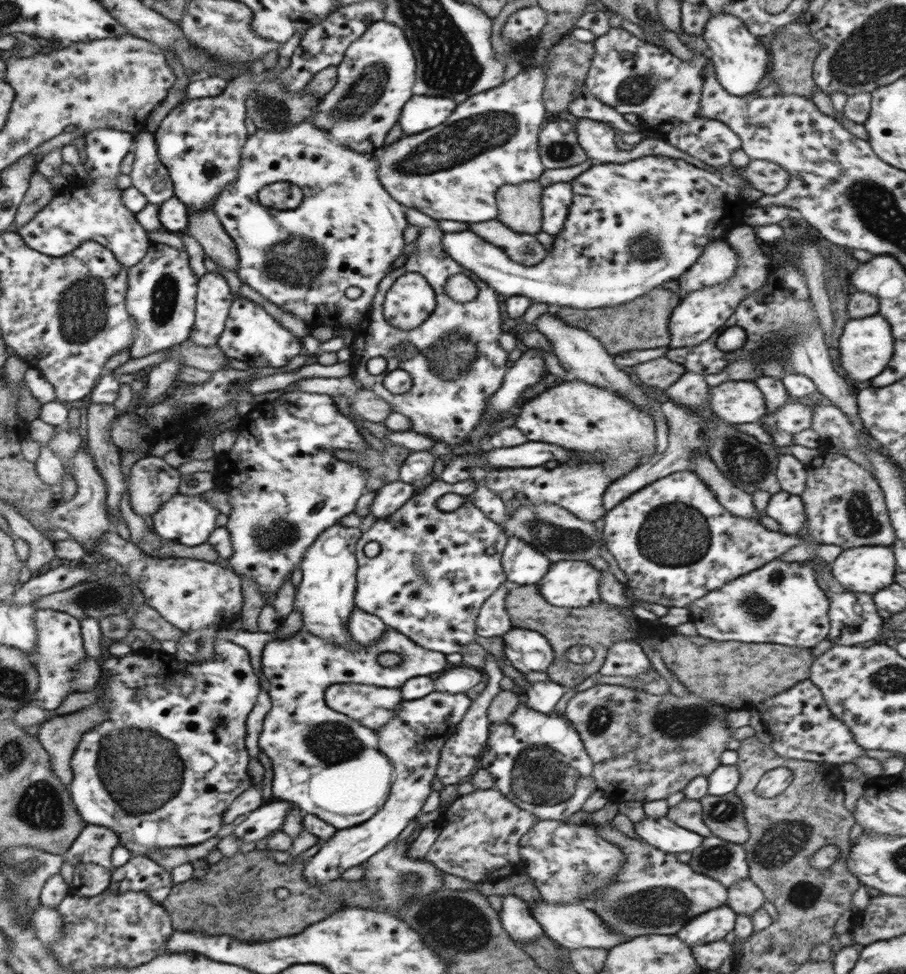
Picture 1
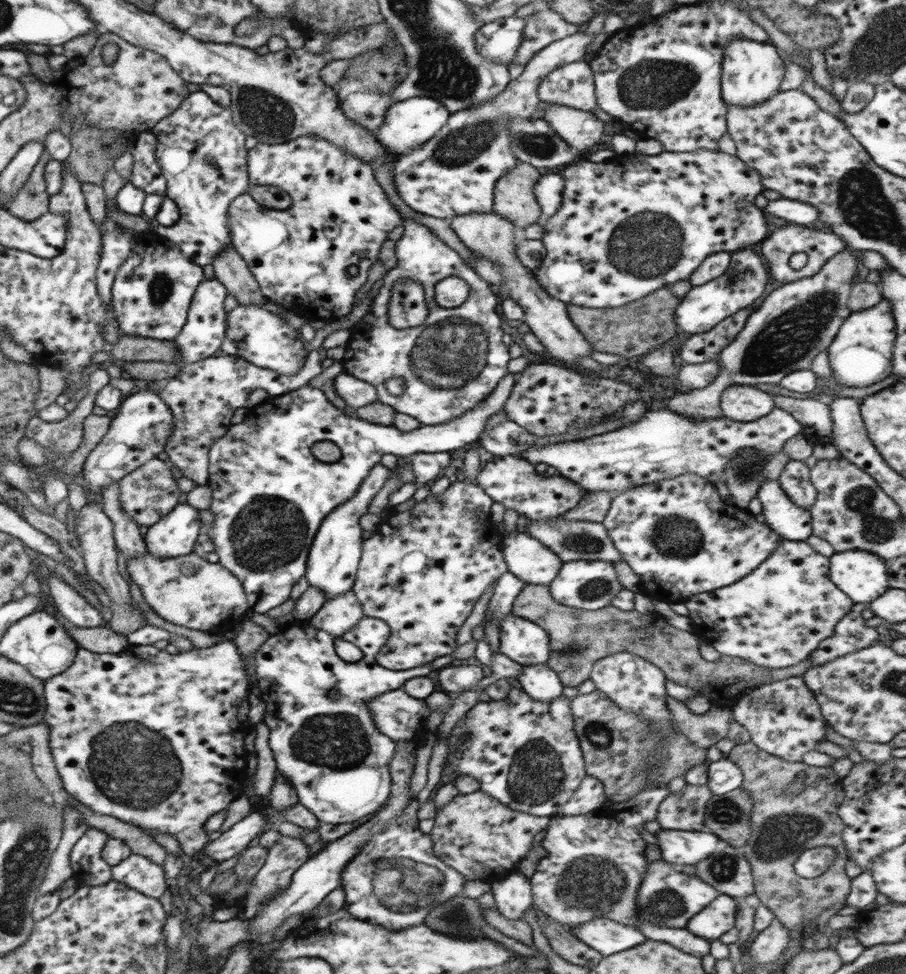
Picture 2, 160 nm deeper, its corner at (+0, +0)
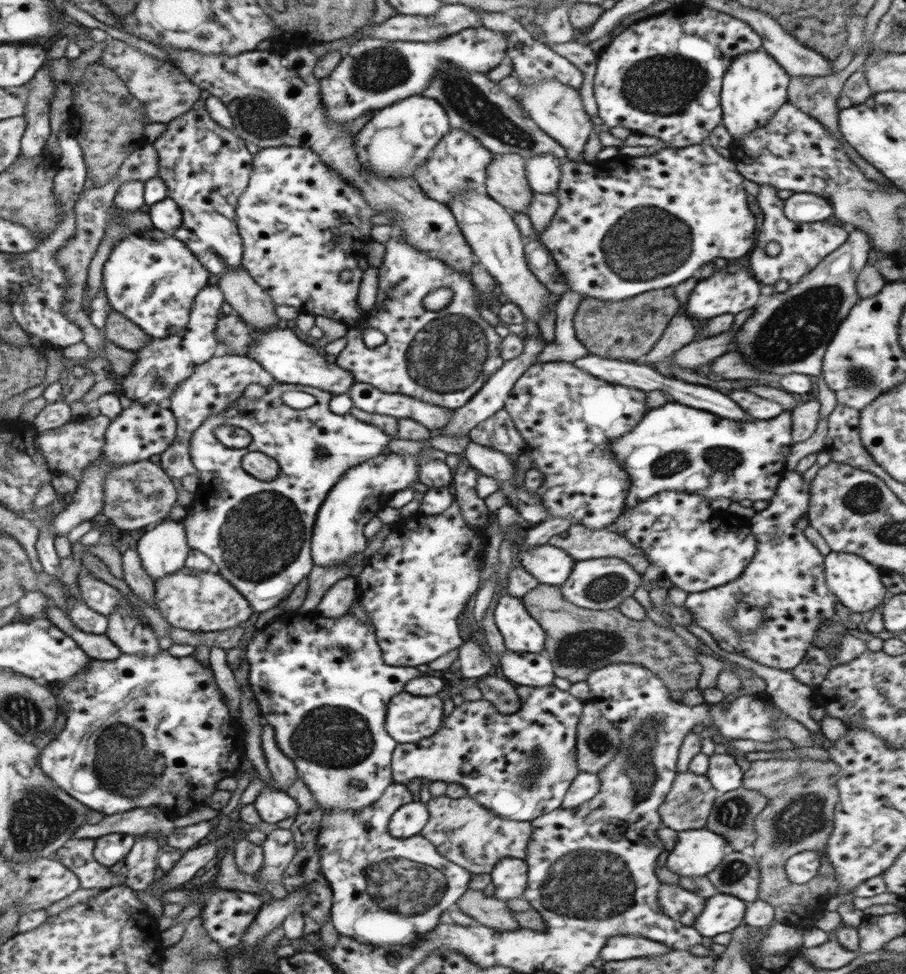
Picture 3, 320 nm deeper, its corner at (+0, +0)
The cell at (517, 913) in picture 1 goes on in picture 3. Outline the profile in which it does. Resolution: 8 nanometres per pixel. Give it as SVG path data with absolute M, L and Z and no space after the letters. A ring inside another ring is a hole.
M502 858L491 870L491 883L495 886L494 897L508 902L523 896L527 885L527 863L520 858Z

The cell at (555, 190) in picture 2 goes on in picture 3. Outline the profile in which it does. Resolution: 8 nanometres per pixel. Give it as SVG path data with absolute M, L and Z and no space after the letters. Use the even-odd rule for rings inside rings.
M550 153L525 159L526 178L534 193L556 192L560 182L562 163L563 160Z

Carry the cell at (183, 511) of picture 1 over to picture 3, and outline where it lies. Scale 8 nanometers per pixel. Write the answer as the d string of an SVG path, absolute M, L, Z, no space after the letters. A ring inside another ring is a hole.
M166 519L141 533L133 542L144 570L153 580L160 580L185 566L191 548L183 524Z

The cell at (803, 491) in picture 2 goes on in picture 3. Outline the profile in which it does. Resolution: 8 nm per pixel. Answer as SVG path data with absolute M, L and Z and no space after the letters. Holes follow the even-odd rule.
M784 470L783 479L779 482L775 495L771 498L768 507L761 512L757 512L755 516L752 516L750 528L752 534L755 535L755 539L757 540L757 549L755 555L752 557L752 560L746 565L744 572L740 574L738 578L735 578L734 581L728 582L728 584L717 586L713 589L703 590L702 592L690 593L684 603L684 605L689 608L689 612L693 614L693 617L695 618L695 624L708 630L708 632L712 634L719 647L722 648L722 650L738 653L739 655L745 656L746 658L757 662L758 665L769 666L786 671L794 669L796 665L799 665L800 662L803 661L806 651L812 647L812 644L814 644L814 638L816 638L816 634L818 634L818 630L820 630L819 626L823 624L824 620L832 620L834 618L838 618L836 615L836 608L834 606L836 602L840 602L840 600L837 599L837 596L832 594L832 591L828 588L827 582L825 581L825 556L807 539L807 536L796 526L796 521L805 516L805 513L808 512L809 508L810 489L806 487L802 480L802 472L798 472L797 470ZM740 603L744 603L752 609L760 609L764 613L766 620L765 624L761 624L756 632L739 634L739 632L736 632L733 627L728 624L727 619L732 613L735 613L735 608Z

